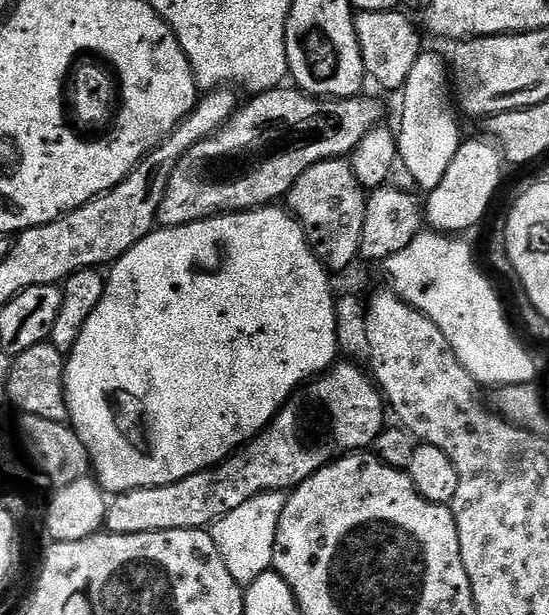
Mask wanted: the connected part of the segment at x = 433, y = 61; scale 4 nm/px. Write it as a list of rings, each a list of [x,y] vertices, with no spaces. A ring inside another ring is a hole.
[[[429,49],[422,50],[415,69],[411,69],[409,80],[405,82],[404,95],[401,127],[397,131],[399,163],[402,168],[409,167],[410,177],[422,187],[422,192],[428,193],[443,181],[443,173],[447,173],[451,161],[455,161],[455,153],[463,142],[455,99],[451,94],[451,67],[446,56],[444,59]]]

